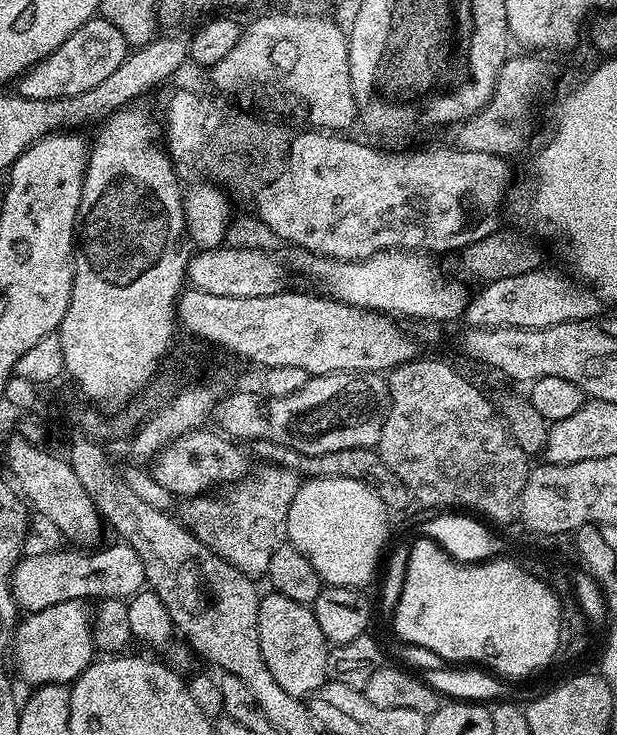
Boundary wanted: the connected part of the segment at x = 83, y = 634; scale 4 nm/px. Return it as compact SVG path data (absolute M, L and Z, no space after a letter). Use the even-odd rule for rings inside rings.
M67 600L46 606L46 610L27 613L17 623L14 633L15 675L20 675L28 686L71 685L78 679L94 659L94 620L90 612L88 616L88 608L83 600Z

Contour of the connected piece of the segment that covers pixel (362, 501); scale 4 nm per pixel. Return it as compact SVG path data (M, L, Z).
M312 476L301 483L298 494L294 494L294 498L290 502L287 543L297 548L310 562L310 566L314 566L314 570L318 570L321 581L323 581L325 585L334 588L363 589L365 587L364 584L371 582L372 575L376 572L376 567L378 567L377 572L381 567L382 554L380 558L380 551L383 550L384 543L388 540L388 516L390 517L390 509L384 505L382 498L378 498L378 494L369 484L364 484L360 480L355 480L354 478L318 478L317 476Z

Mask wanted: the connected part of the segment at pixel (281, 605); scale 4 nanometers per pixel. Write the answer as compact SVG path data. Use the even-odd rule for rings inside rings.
M273 591L261 595L258 606L258 642L266 670L274 674L274 682L278 682L286 694L308 698L328 680L326 662L330 645L309 605L299 604L294 602L294 598L286 598Z

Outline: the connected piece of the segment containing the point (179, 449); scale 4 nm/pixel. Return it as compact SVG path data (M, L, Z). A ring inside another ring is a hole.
M195 430L174 438L161 449L151 465L150 471L158 482L158 486L166 486L166 490L170 490L173 497L202 496L213 490L223 489L225 486L235 485L243 480L249 471L249 457L246 452L246 457L244 457L244 452L240 449L243 447L237 446L229 437L219 431L204 431Z

